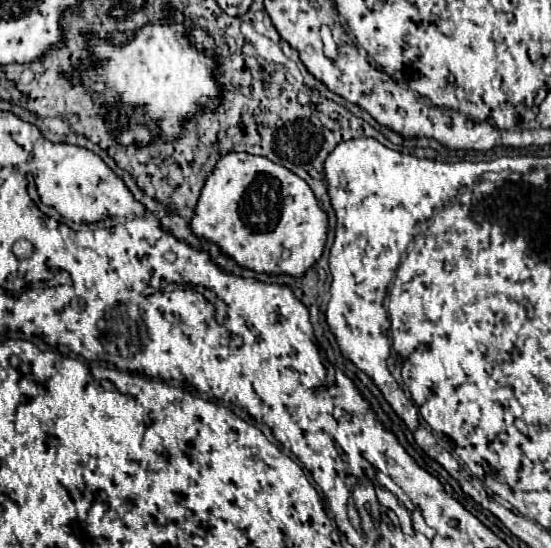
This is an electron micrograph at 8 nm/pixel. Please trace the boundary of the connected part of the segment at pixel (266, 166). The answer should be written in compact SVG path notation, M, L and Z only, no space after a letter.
M231 152L221 156L207 176L191 228L197 236L219 244L243 268L303 276L321 258L329 218L303 178L269 158Z

